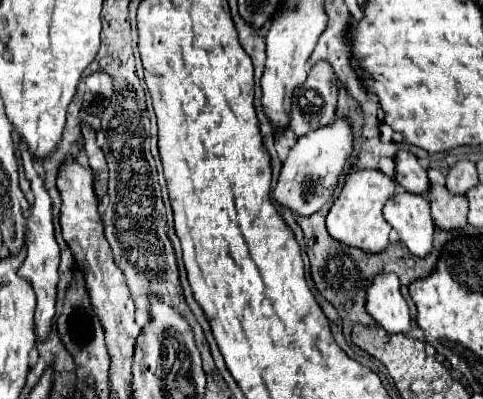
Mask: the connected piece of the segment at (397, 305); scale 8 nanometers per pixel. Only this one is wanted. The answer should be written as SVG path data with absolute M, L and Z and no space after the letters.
M378 274L366 294L368 314L388 332L410 330L410 308L400 294L396 274Z

